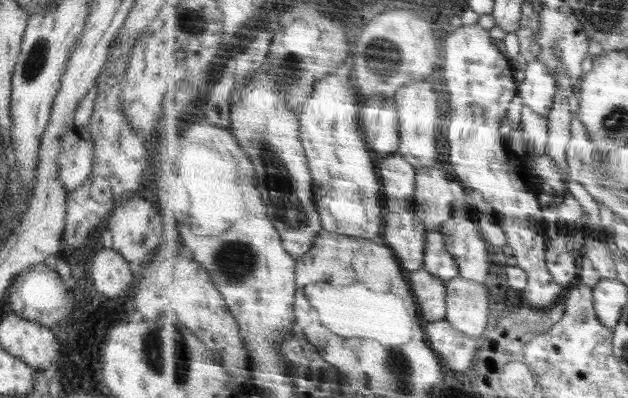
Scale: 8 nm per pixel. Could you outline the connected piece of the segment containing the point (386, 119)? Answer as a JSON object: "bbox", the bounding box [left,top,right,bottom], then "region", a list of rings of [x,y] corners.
{"bbox":[362,99,401,157],"region":[[[372,99],[362,108],[363,133],[372,151],[388,157],[401,149],[401,115],[394,99]]]}

